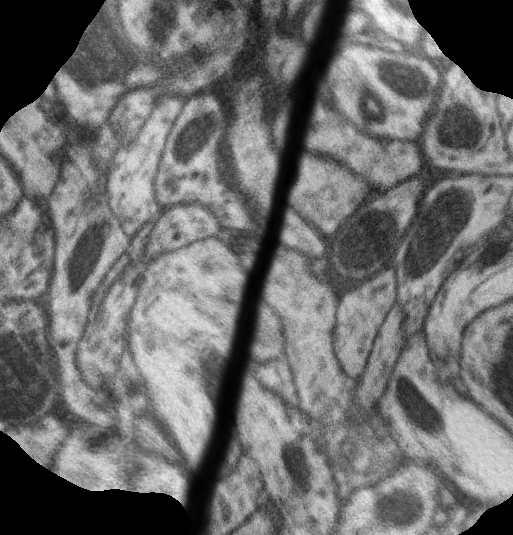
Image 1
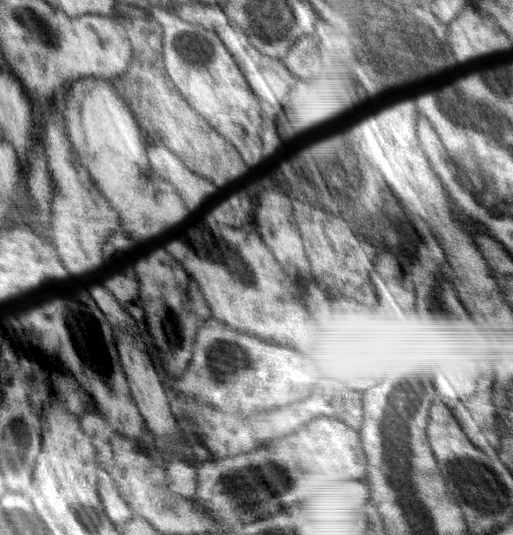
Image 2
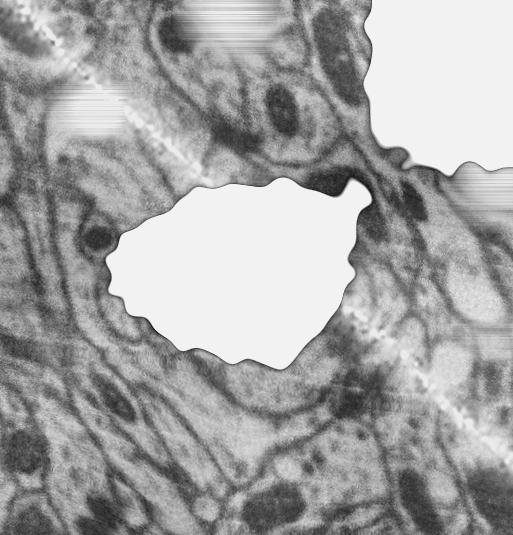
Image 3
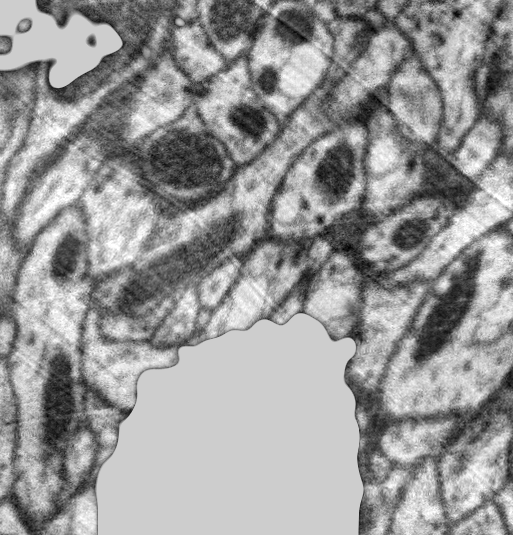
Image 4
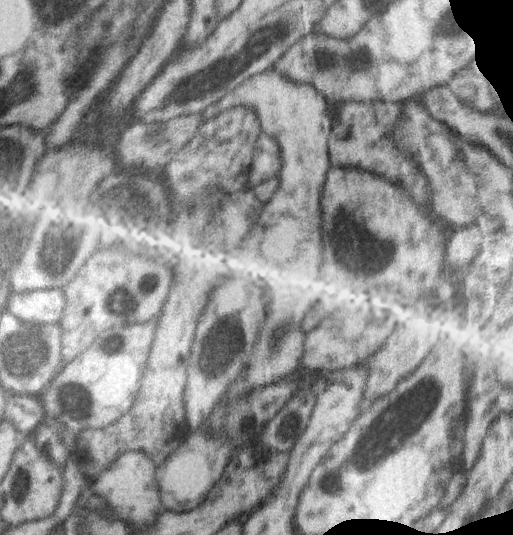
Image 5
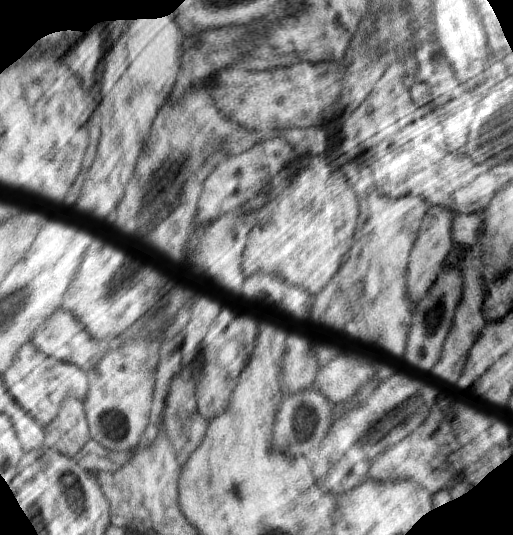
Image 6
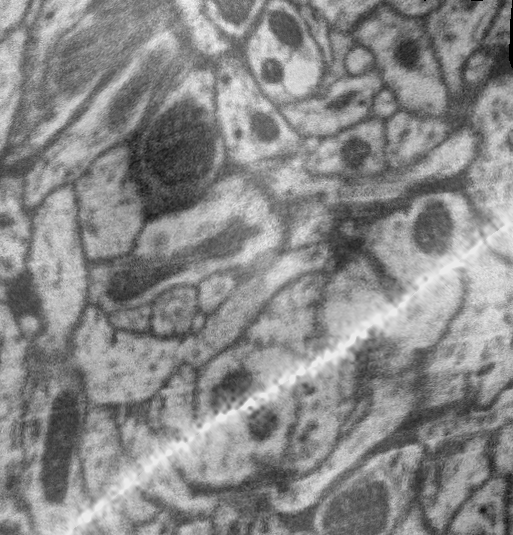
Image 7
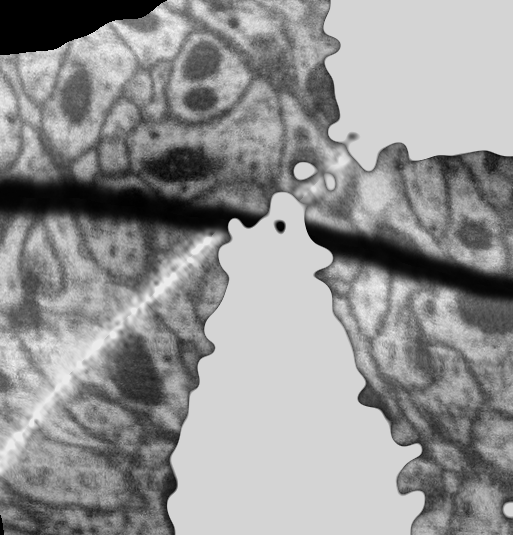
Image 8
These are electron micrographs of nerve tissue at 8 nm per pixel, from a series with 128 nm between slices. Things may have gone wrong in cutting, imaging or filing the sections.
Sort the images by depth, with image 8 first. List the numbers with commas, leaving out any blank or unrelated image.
8, 1, 7, 4, 5, 2, 3, 6

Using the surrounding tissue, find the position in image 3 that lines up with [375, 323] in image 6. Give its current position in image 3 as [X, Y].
[154, 372]

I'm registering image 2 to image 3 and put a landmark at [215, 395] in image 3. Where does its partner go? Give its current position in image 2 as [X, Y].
[204, 390]

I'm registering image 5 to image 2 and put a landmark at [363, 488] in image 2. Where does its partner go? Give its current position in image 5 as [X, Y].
[430, 89]

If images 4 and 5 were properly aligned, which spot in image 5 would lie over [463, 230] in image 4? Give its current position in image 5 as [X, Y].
[295, 475]

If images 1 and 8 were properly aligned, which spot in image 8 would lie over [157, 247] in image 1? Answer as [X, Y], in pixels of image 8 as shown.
[189, 306]

